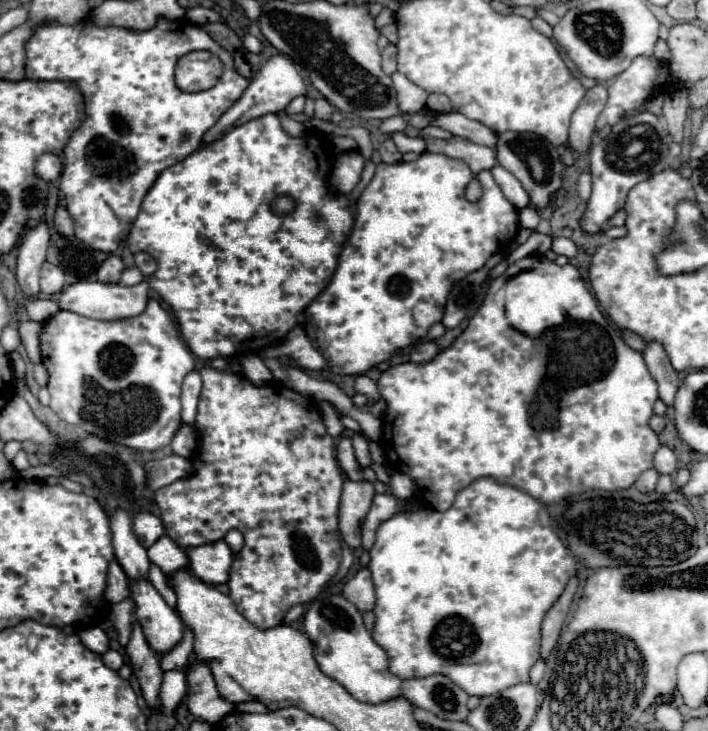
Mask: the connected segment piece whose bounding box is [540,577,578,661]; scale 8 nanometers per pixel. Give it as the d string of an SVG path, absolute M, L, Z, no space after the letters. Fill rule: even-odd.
M576 577L568 583L566 591L560 595L560 599L554 603L554 607L546 613L544 617L544 623L542 623L542 647L540 647L540 659L548 659L552 649L556 647L556 641L560 637L560 629L562 629L562 623L566 619L566 613L570 609L570 603L572 603L572 597L576 593L576 587L578 587L578 581Z

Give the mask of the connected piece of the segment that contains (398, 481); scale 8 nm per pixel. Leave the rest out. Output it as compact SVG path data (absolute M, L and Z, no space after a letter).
M392 473L390 489L392 489L392 495L398 497L398 499L410 499L410 497L414 497L414 483L404 473Z

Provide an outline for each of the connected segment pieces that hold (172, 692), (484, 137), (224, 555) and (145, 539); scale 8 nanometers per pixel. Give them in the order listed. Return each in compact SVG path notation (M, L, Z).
M164 671L164 683L160 689L160 711L164 715L176 713L184 695L186 695L186 673L184 671Z
M452 111L452 113L444 113L444 115L436 115L432 119L432 125L438 125L438 127L450 131L452 135L468 139L472 143L480 143L480 145L486 145L486 147L498 145L498 135L490 127L486 127L478 121L466 119L462 113Z
M214 541L198 547L188 549L190 571L208 585L218 585L228 581L230 565L232 565L232 551L226 541Z
M140 511L132 517L132 525L134 525L134 533L138 535L140 543L144 547L152 547L166 531L162 525L162 519L156 517L150 511Z

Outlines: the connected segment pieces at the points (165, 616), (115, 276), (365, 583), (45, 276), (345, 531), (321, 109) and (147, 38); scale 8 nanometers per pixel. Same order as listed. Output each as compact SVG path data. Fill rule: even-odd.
M130 581L136 617L144 629L146 641L156 653L168 653L182 641L184 623L178 613L168 611L168 605L150 581Z
M110 255L110 257L98 267L98 281L102 281L102 283L118 283L122 271L124 271L122 259L116 257L116 255Z
M360 569L346 585L342 595L358 607L360 613L374 609L374 585L368 569Z
M44 263L42 265L42 275L40 275L40 289L42 293L54 295L60 293L64 287L64 271L52 263Z
M346 479L340 501L340 533L348 547L360 547L360 527L372 505L374 485L370 481L350 481Z
M316 99L316 111L314 111L314 117L318 119L330 119L334 113L334 107L326 101L326 99Z
M160 19L158 25L144 33L134 33L118 27L100 29L86 21L82 27L60 27L60 25L42 25L34 31L26 43L26 79L32 81L70 81L84 97L84 119L70 135L64 147L64 171L60 177L60 193L64 195L66 209L74 219L74 235L84 245L98 251L114 251L122 237L128 235L132 221L140 211L140 203L158 175L186 159L192 151L198 149L200 137L226 113L248 87L248 79L236 73L232 55L224 51L216 41L210 39L198 25L188 19L166 21ZM190 51L212 51L222 61L222 77L218 83L200 93L184 93L174 81L174 67L180 55ZM126 137L130 153L120 145L120 139Z

